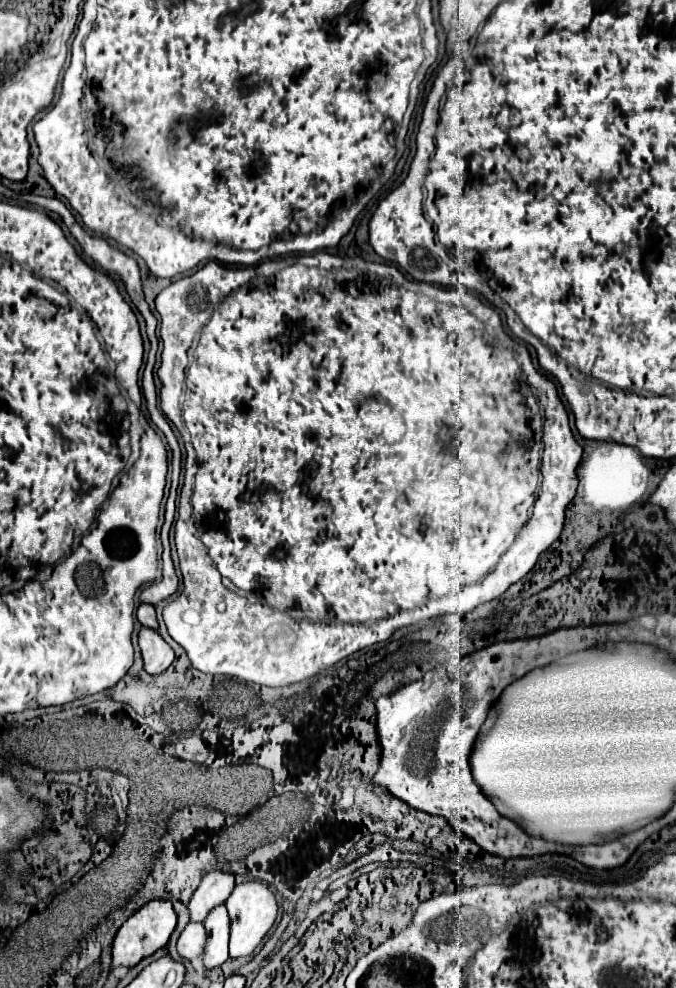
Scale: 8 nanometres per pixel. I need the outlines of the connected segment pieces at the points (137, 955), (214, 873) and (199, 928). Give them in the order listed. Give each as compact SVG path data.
M154 899L154 901L146 903L134 915L130 915L122 923L122 927L118 929L116 939L114 939L114 947L112 947L112 967L118 967L118 965L134 967L138 961L152 955L160 947L164 947L168 943L174 927L176 927L176 911L170 901Z
M212 869L208 871L198 889L194 891L192 899L190 899L190 919L192 921L204 921L206 915L210 913L212 907L222 905L228 895L234 889L234 875L228 871L220 871L220 869Z
M188 923L178 939L178 953L184 959L198 959L206 947L206 929L202 923Z

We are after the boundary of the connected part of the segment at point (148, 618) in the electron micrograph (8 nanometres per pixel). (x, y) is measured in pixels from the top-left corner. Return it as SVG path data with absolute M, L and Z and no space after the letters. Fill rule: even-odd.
M142 603L140 607L138 607L138 611L136 611L136 617L138 617L138 621L142 623L142 627L148 627L148 629L158 629L158 619L156 619L156 611L150 607L150 605L146 605L146 603Z

